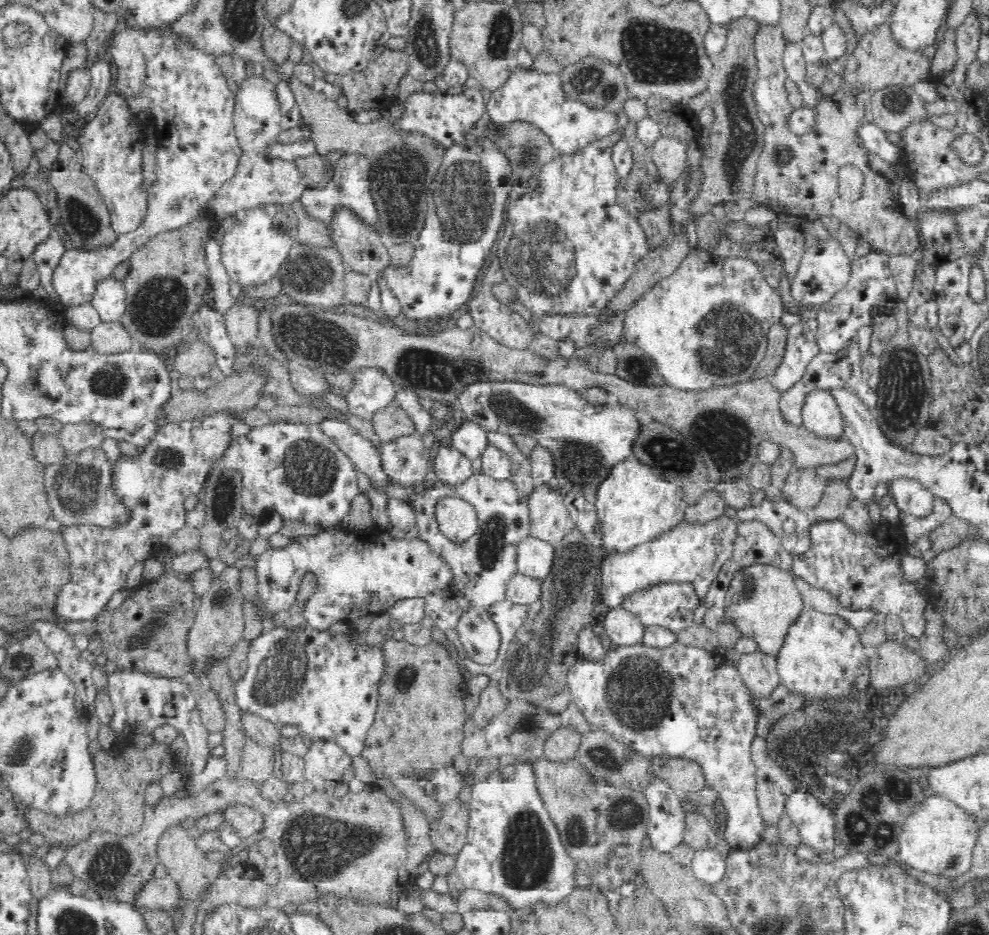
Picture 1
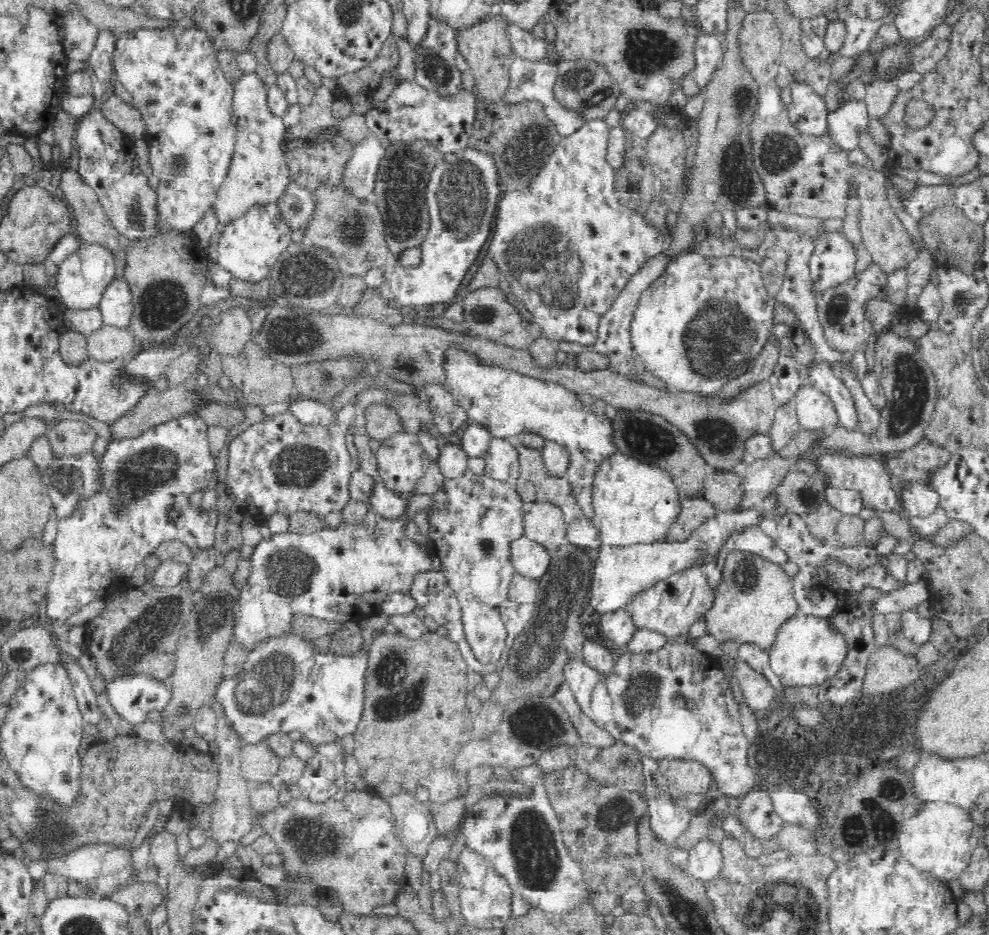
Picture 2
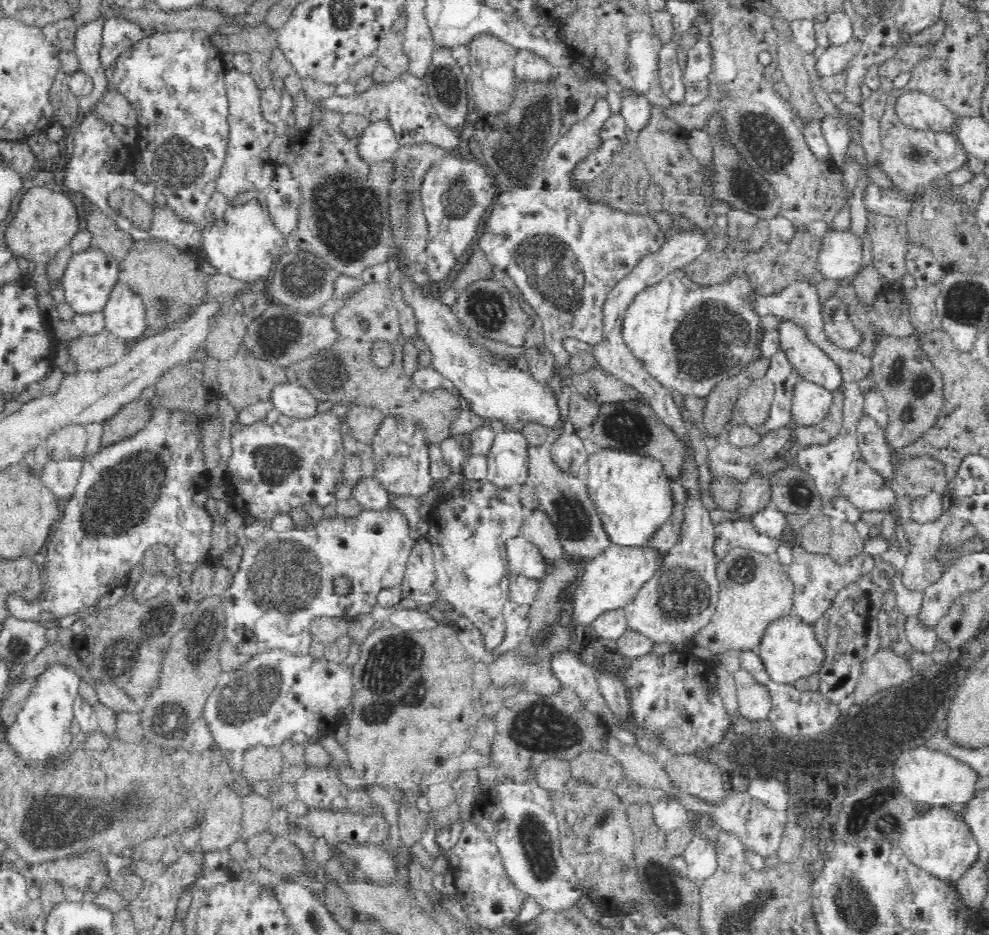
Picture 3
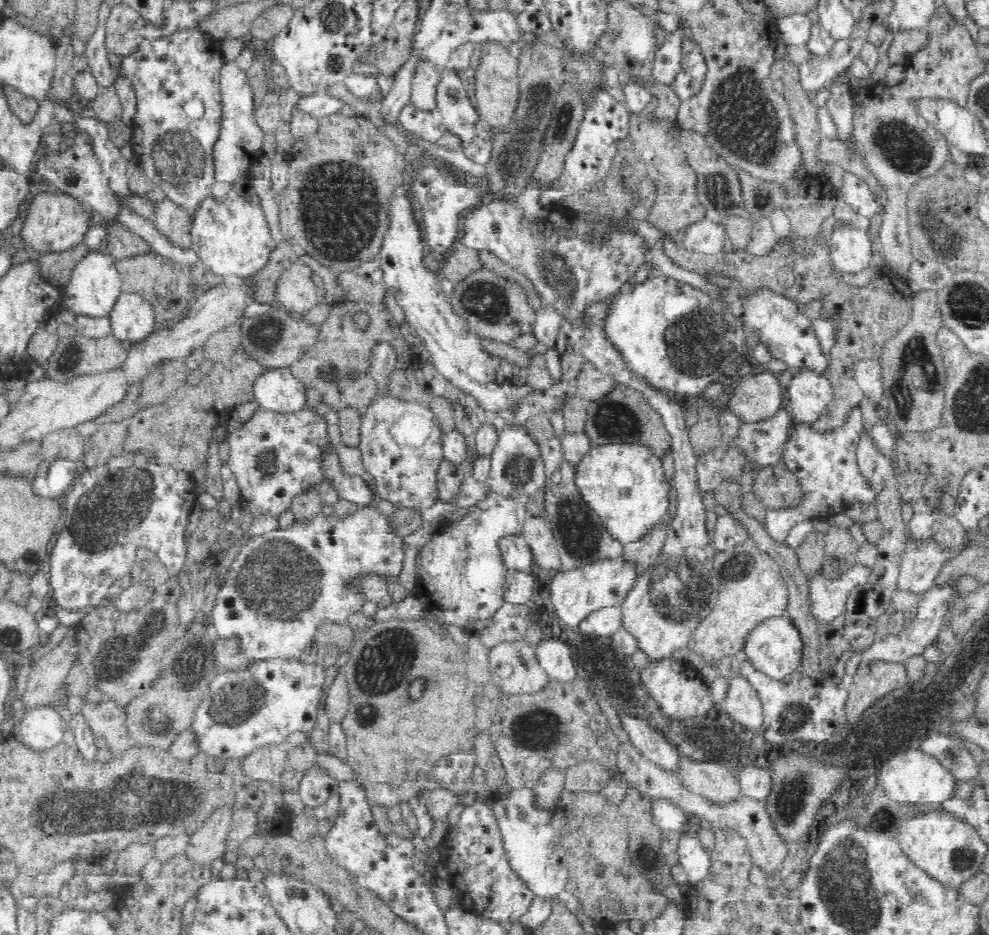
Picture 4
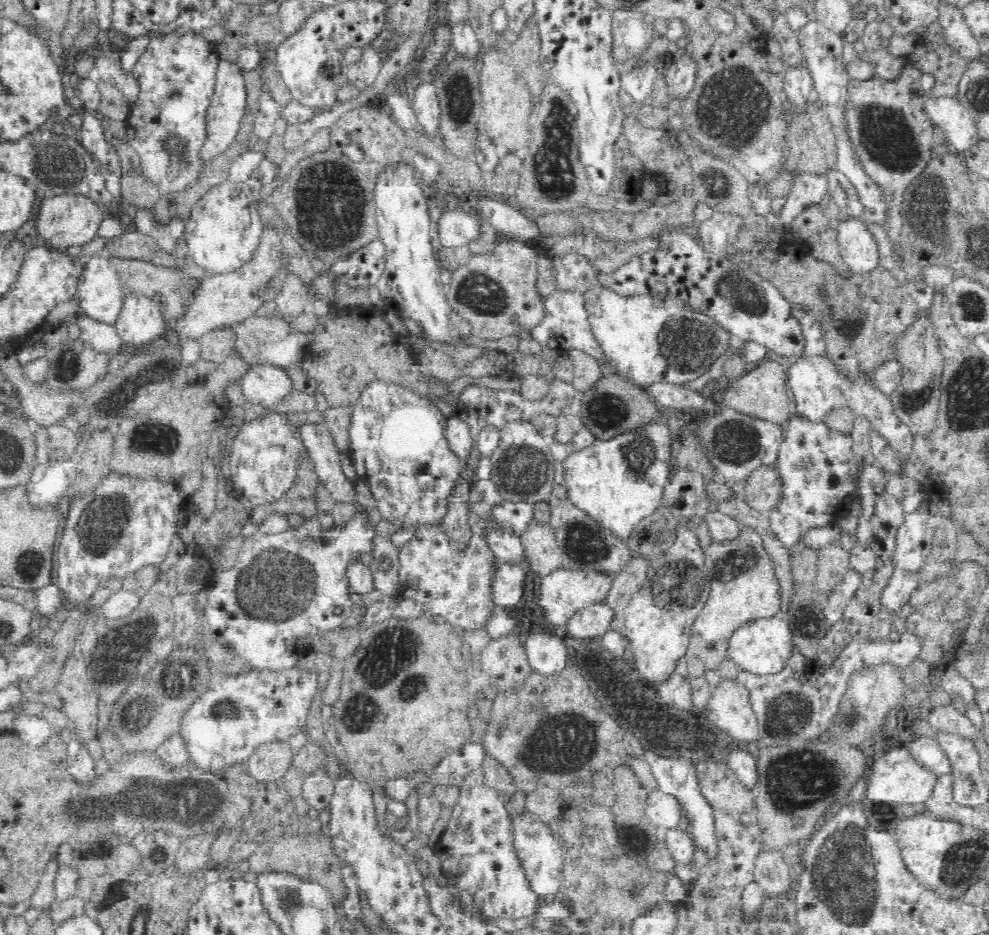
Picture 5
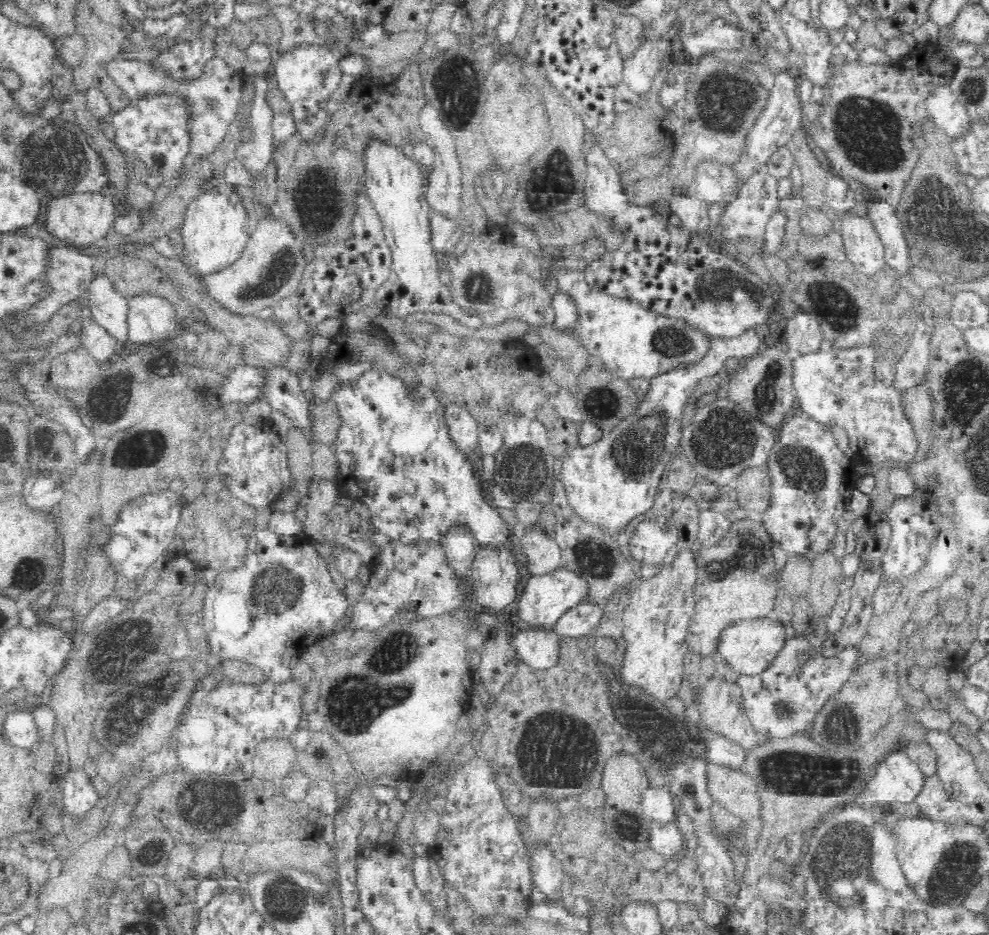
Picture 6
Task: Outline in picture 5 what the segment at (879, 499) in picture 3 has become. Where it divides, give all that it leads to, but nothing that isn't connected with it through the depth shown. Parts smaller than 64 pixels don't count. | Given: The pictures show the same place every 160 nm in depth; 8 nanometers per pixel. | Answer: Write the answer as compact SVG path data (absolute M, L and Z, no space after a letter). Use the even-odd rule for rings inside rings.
M796 414L780 427L782 442L773 467L779 474L781 495L768 516L774 534L793 553L801 548L804 534L814 528L834 526L849 513L859 490L860 467L852 452L850 434L830 429L823 421L808 421Z

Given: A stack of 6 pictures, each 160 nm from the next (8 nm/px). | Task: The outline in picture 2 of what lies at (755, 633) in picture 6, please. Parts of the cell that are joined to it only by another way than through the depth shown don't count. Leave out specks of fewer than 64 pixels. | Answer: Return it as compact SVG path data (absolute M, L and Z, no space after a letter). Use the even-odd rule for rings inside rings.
M796 614L778 628L774 642L769 646L768 656L771 669L784 687L814 687L820 686L826 678L838 672L842 659L846 654L846 643L841 634L828 627L826 618L819 618L805 614Z

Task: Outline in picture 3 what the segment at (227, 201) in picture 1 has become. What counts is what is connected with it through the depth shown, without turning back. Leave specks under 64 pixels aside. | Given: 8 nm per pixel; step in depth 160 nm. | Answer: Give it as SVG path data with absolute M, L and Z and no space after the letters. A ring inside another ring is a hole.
M236 69L225 72L224 84L229 103L228 146L223 158L219 175L215 180L215 188L222 193L230 204L242 191L264 191L274 176L273 159L269 155L269 148L274 139L275 126L266 123L262 117L259 90L250 74L238 72Z

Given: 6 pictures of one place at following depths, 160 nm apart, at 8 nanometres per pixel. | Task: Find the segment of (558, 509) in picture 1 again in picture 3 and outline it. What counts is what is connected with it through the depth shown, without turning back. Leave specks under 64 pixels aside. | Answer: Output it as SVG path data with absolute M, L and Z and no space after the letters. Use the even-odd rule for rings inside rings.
M540 508L525 519L521 529L522 536L528 540L542 555L542 559L551 567L564 558L564 549L551 520Z

